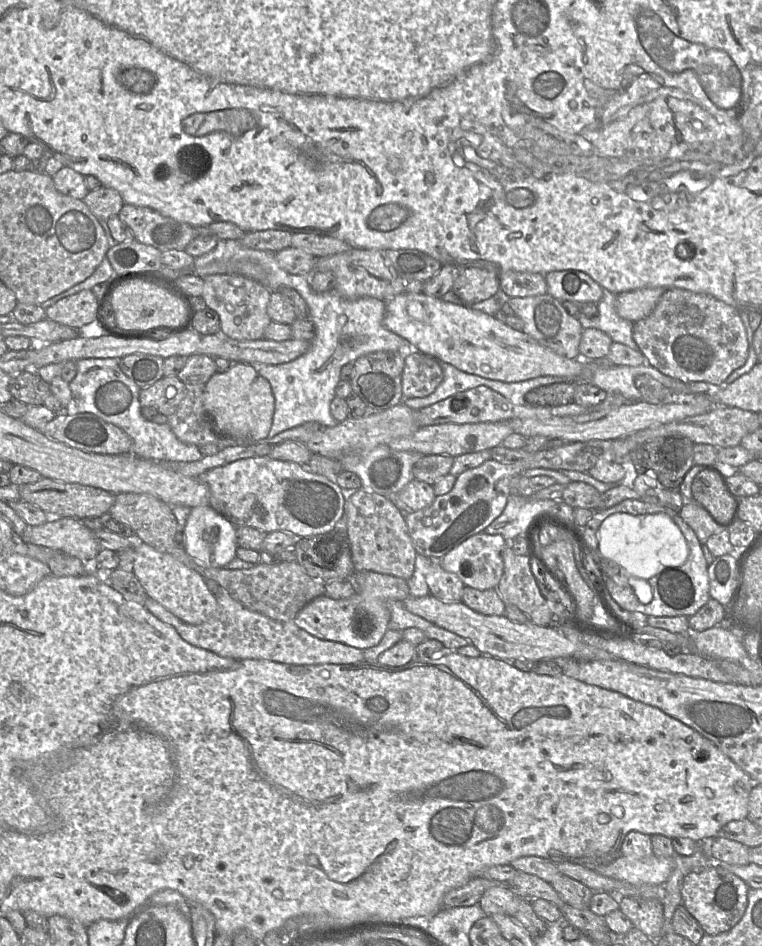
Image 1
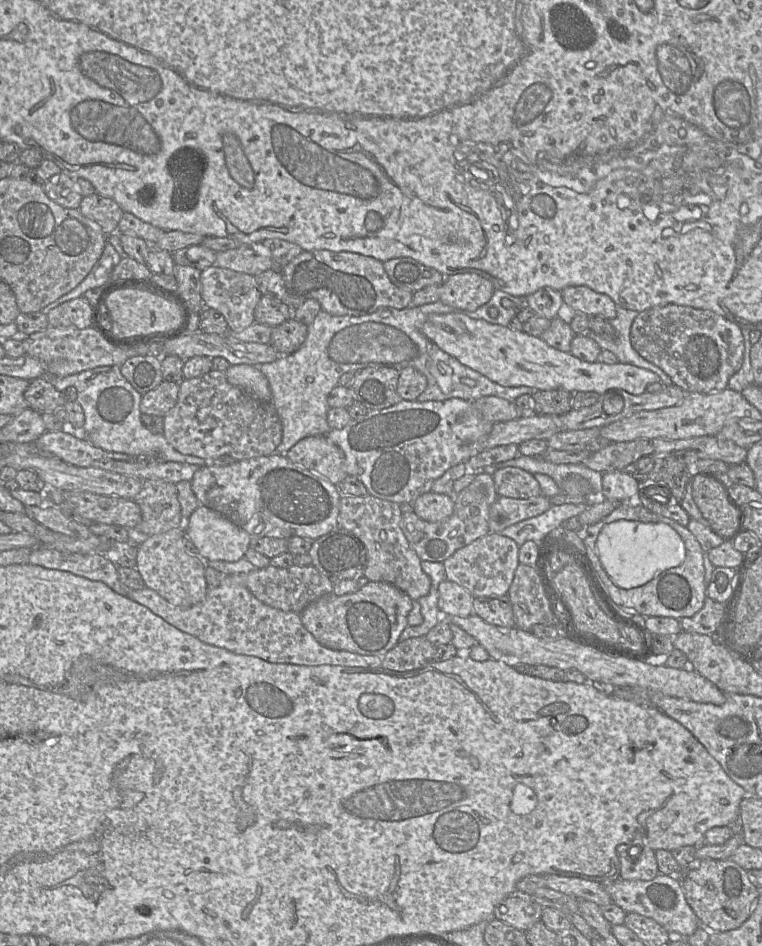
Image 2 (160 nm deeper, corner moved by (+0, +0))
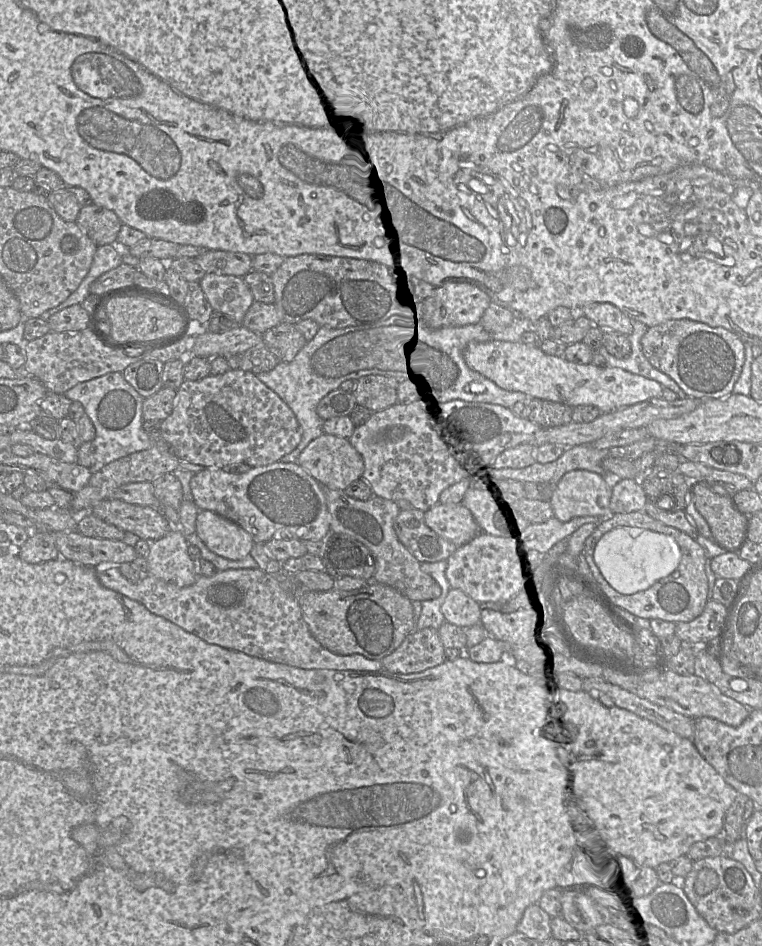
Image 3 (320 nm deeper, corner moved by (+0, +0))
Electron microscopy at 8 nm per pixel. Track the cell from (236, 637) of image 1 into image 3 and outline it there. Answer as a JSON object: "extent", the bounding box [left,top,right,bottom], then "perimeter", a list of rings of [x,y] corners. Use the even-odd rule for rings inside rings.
{"extent":[95,565,383,671],"perimeter":[[[117,565],[95,568],[97,578],[105,588],[141,603],[151,613],[166,618],[210,644],[244,652],[269,662],[303,669],[369,671],[383,669],[381,661],[370,660],[360,654],[337,655],[324,648],[310,632],[297,599],[282,587],[277,575],[268,574],[260,568],[228,569],[219,571],[212,577],[200,575],[194,584],[186,587],[179,587],[152,575],[145,575],[139,582],[131,582],[121,574]]]}

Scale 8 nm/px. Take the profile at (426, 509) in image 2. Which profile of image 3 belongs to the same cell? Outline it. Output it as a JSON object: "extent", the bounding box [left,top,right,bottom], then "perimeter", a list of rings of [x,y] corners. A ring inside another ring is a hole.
{"extent":[424,503,479,547],"perimeter":[[[437,503],[424,512],[426,526],[440,537],[461,547],[475,538],[479,526],[463,505]]]}

